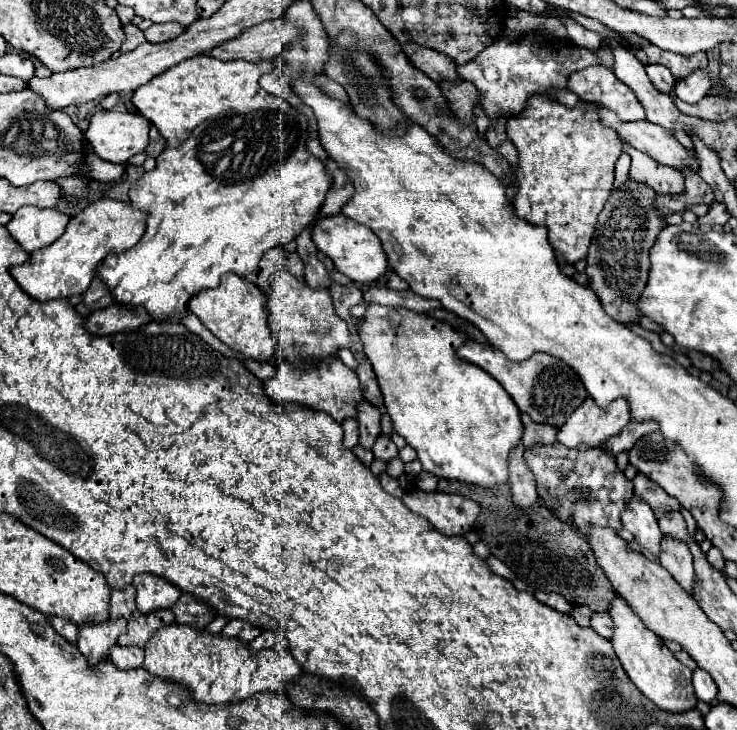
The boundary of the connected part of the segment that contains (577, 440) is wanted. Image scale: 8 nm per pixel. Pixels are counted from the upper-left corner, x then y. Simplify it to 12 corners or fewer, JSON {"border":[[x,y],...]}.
{"border":[[587,397],[559,429],[557,443],[601,447],[619,435],[623,399],[599,411]]}

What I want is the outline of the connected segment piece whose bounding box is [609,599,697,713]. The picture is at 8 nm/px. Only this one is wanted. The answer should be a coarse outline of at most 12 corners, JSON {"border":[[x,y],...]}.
{"border":[[623,599],[609,615],[613,649],[663,711],[695,709],[693,671]]}

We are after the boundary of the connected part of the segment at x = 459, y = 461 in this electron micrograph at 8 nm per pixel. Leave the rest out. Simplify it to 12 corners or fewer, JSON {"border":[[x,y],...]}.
{"border":[[367,305],[359,337],[423,471],[509,483],[521,413],[467,335]]}

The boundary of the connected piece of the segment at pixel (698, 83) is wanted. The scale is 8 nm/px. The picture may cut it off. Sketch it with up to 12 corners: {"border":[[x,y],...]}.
{"border":[[707,69],[675,83],[675,97],[697,103],[713,85]]}

